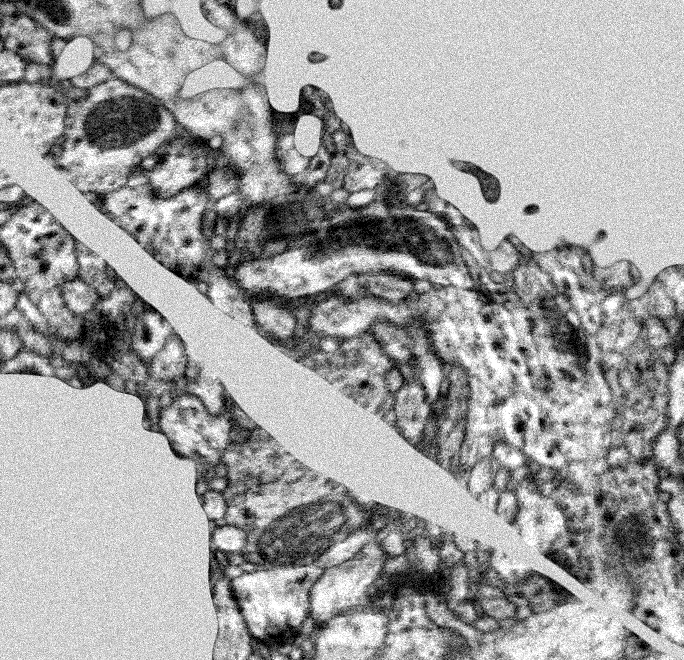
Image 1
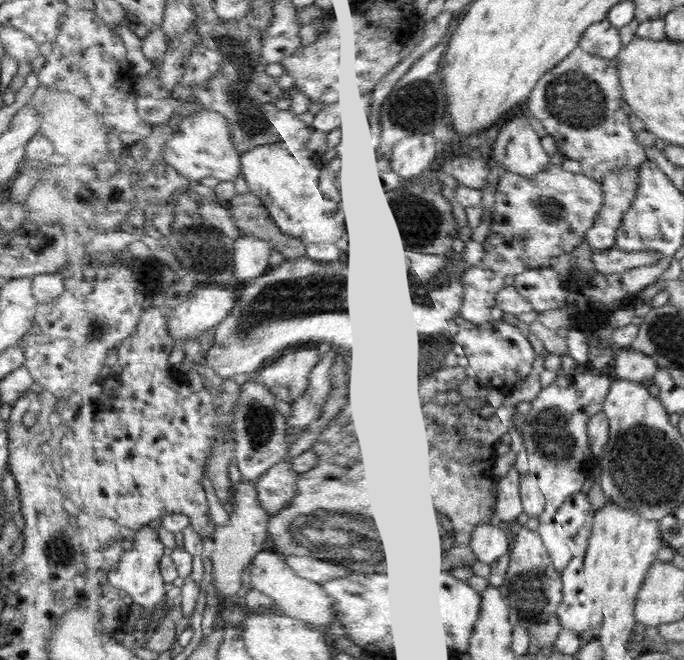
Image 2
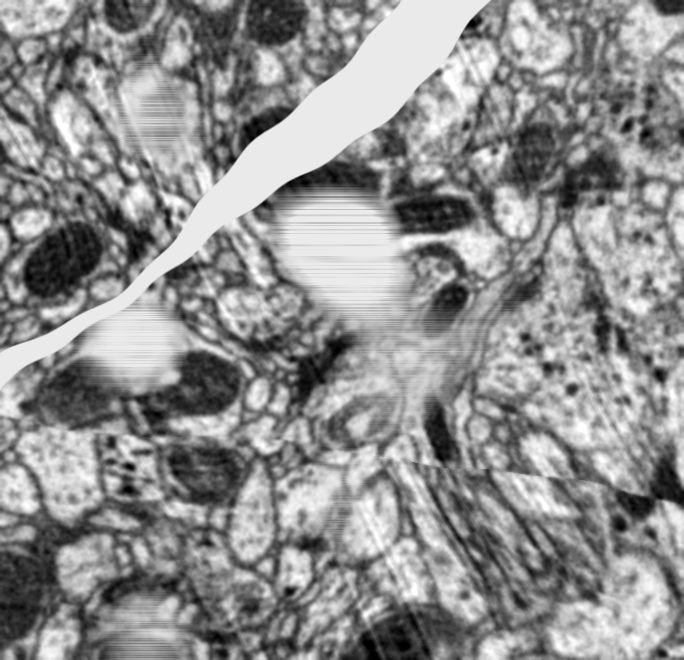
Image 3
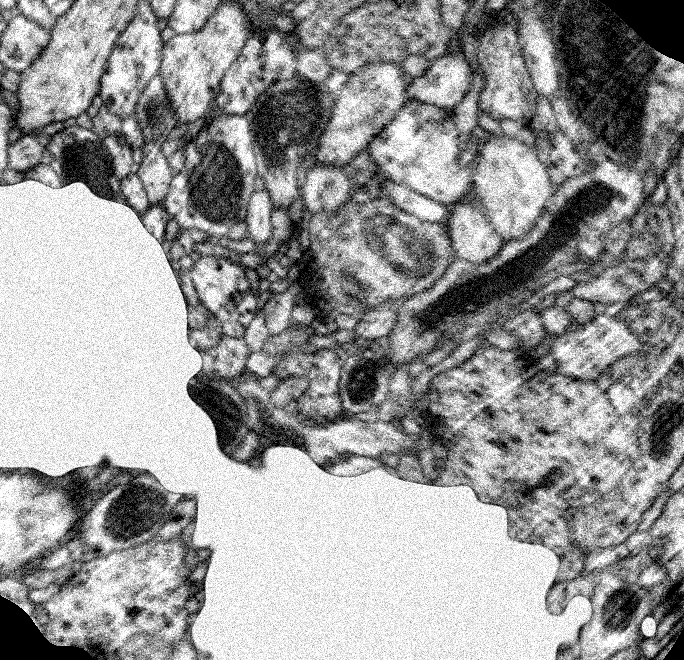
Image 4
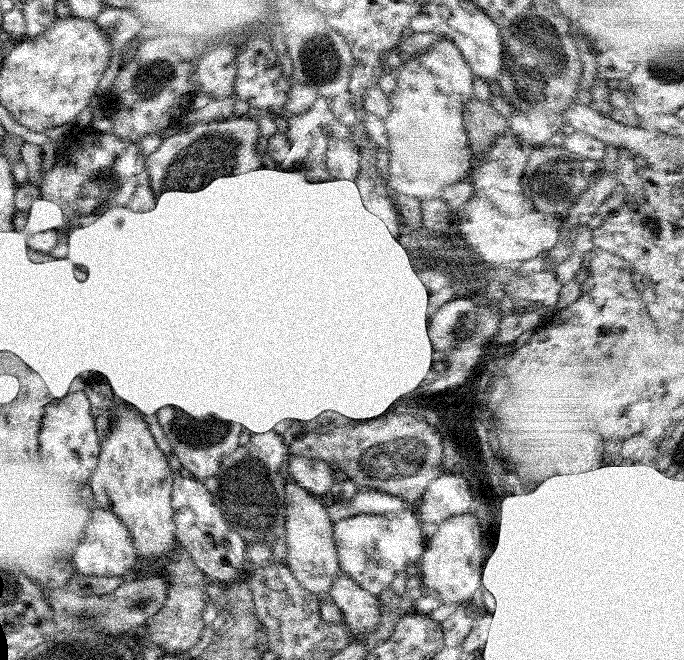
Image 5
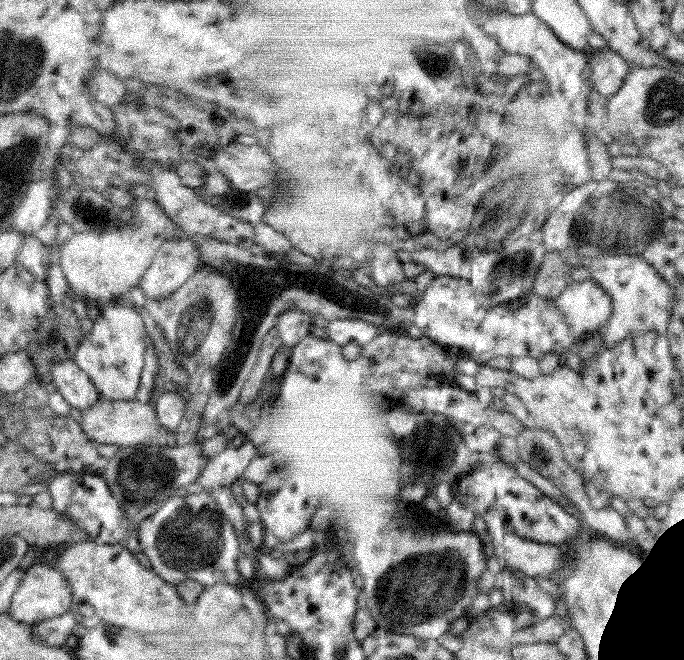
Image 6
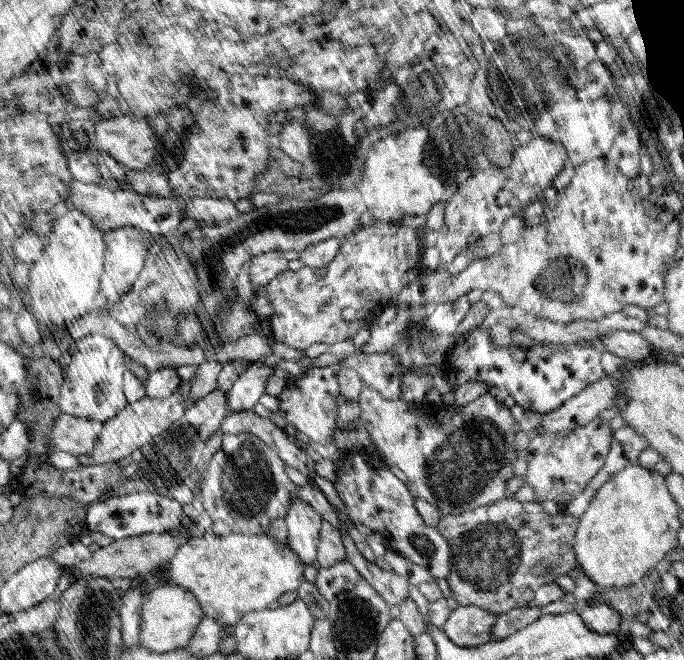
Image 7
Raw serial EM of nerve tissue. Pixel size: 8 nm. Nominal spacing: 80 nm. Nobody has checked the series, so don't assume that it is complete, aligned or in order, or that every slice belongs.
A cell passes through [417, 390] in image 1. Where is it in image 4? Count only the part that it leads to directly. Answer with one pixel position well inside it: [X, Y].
[374, 321]

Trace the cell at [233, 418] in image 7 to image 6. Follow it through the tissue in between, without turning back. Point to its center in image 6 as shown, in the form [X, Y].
[230, 509]

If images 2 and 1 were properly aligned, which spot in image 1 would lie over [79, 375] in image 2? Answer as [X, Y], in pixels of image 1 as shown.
[598, 324]

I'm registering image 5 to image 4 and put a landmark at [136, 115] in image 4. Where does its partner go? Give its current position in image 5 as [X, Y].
[94, 408]

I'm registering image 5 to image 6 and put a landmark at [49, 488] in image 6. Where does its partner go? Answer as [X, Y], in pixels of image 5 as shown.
[230, 588]

